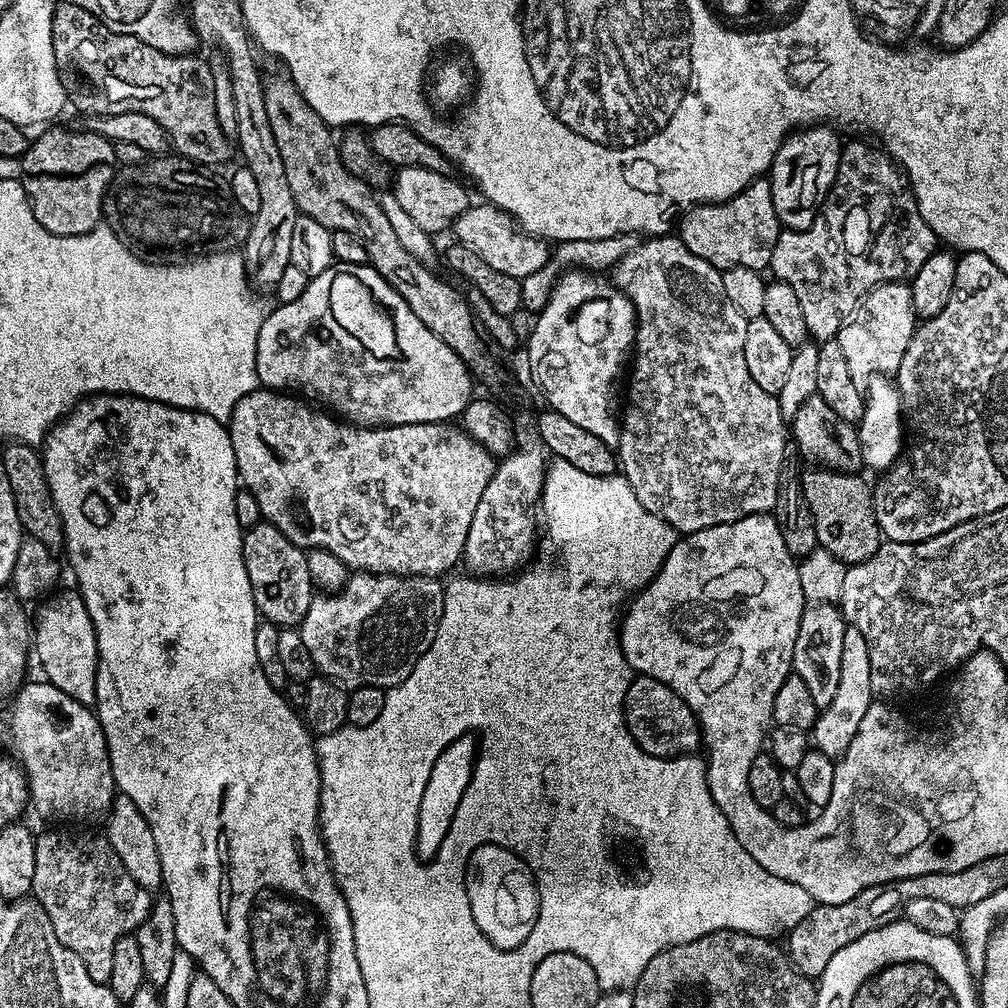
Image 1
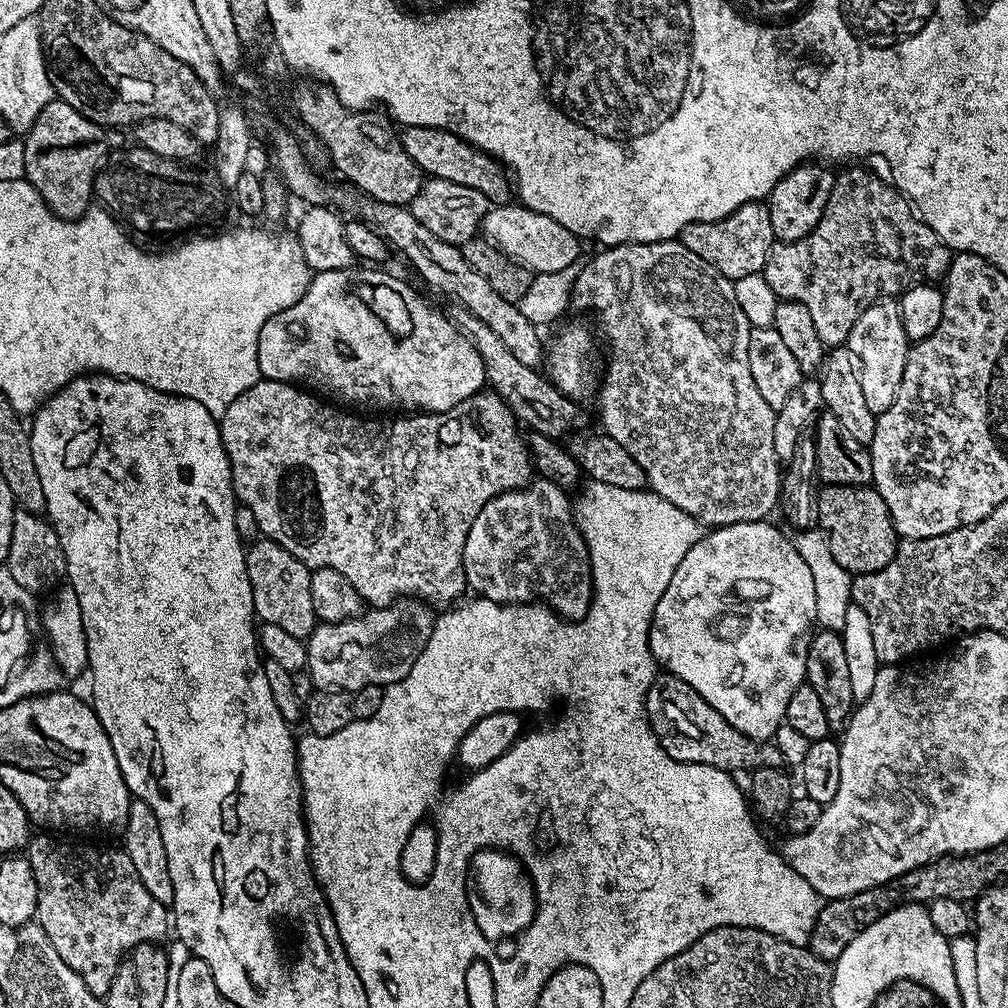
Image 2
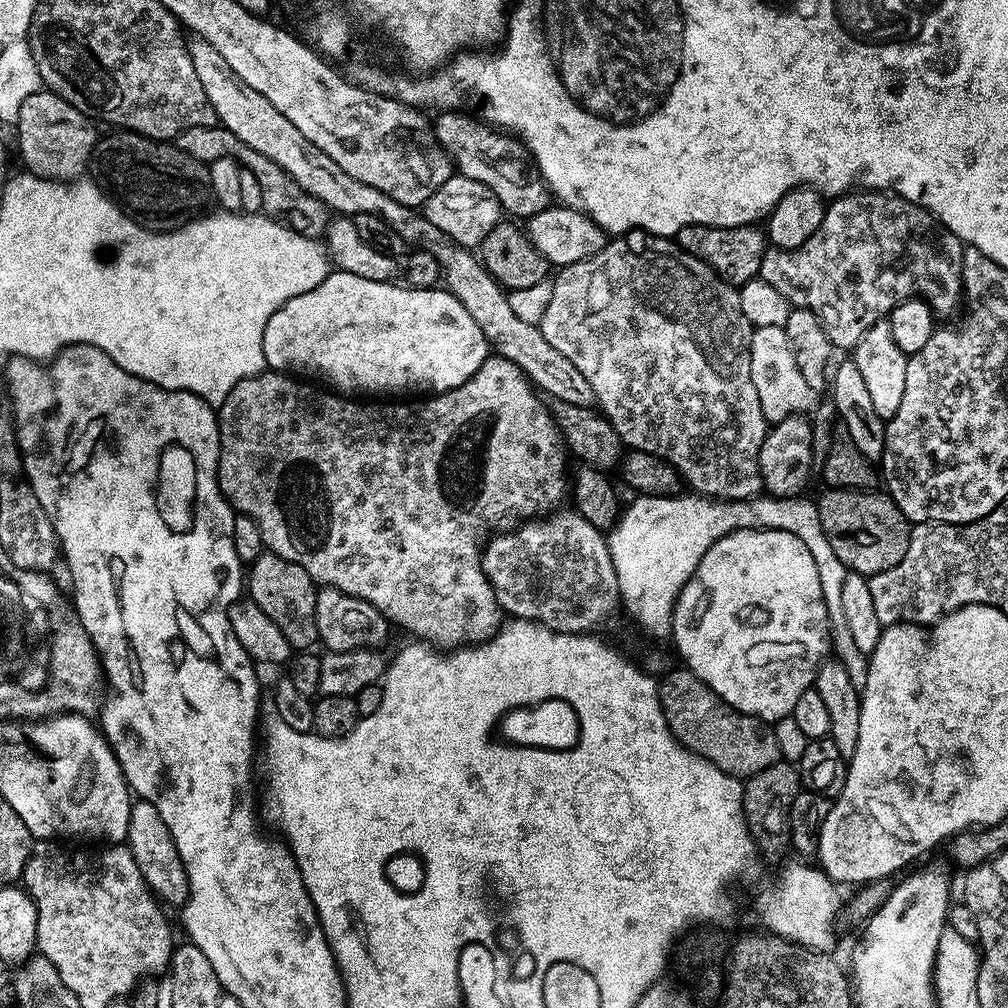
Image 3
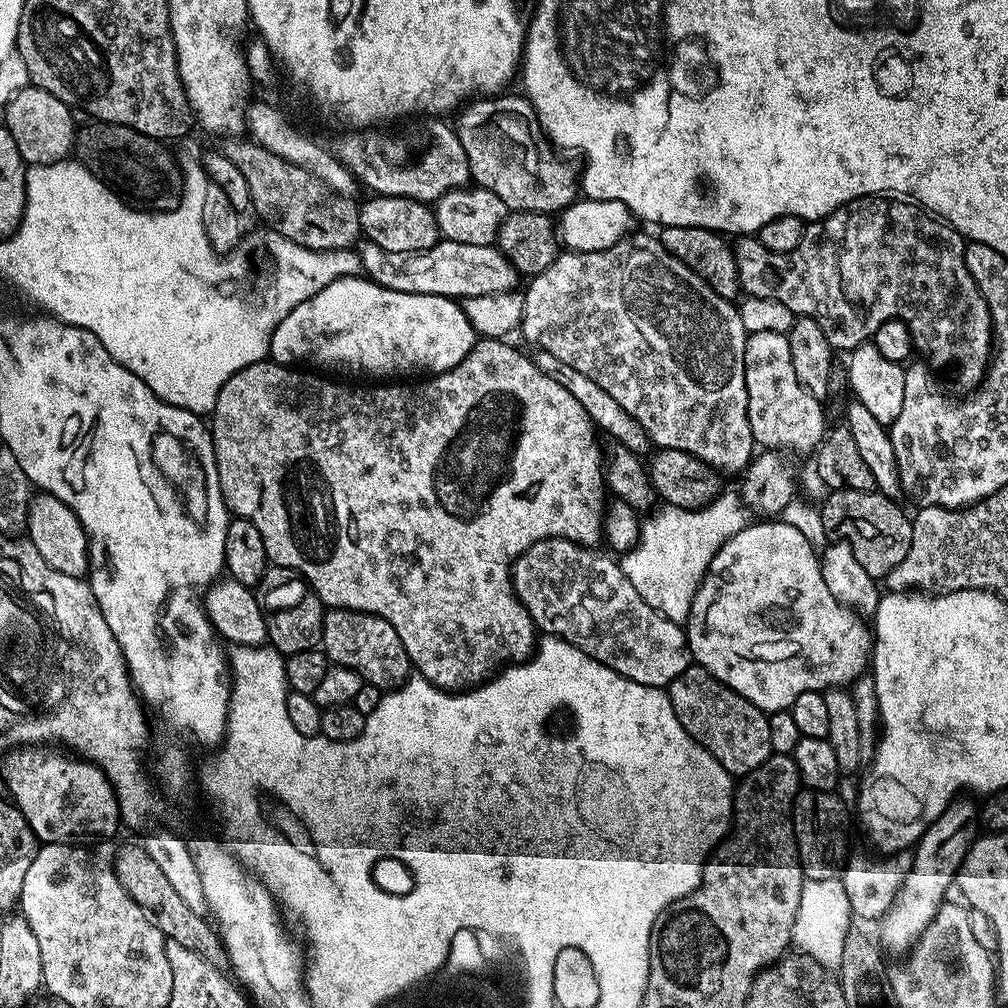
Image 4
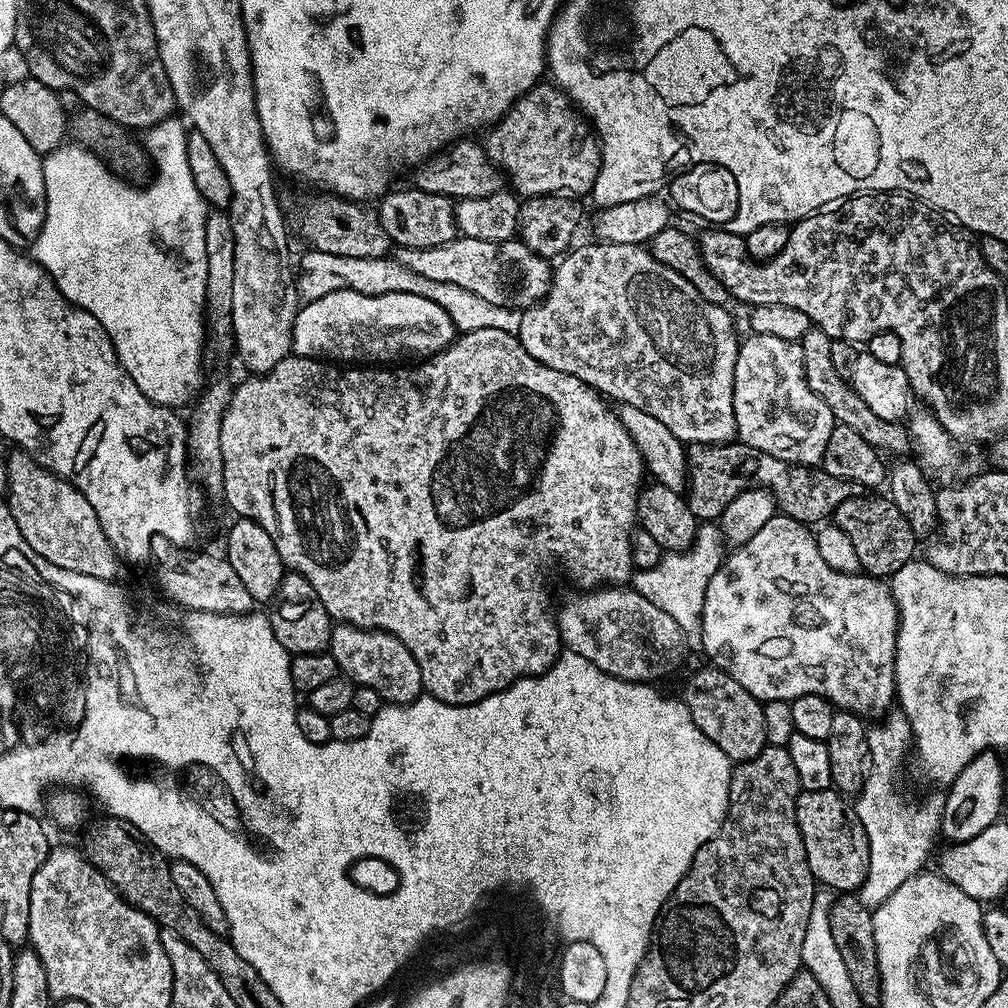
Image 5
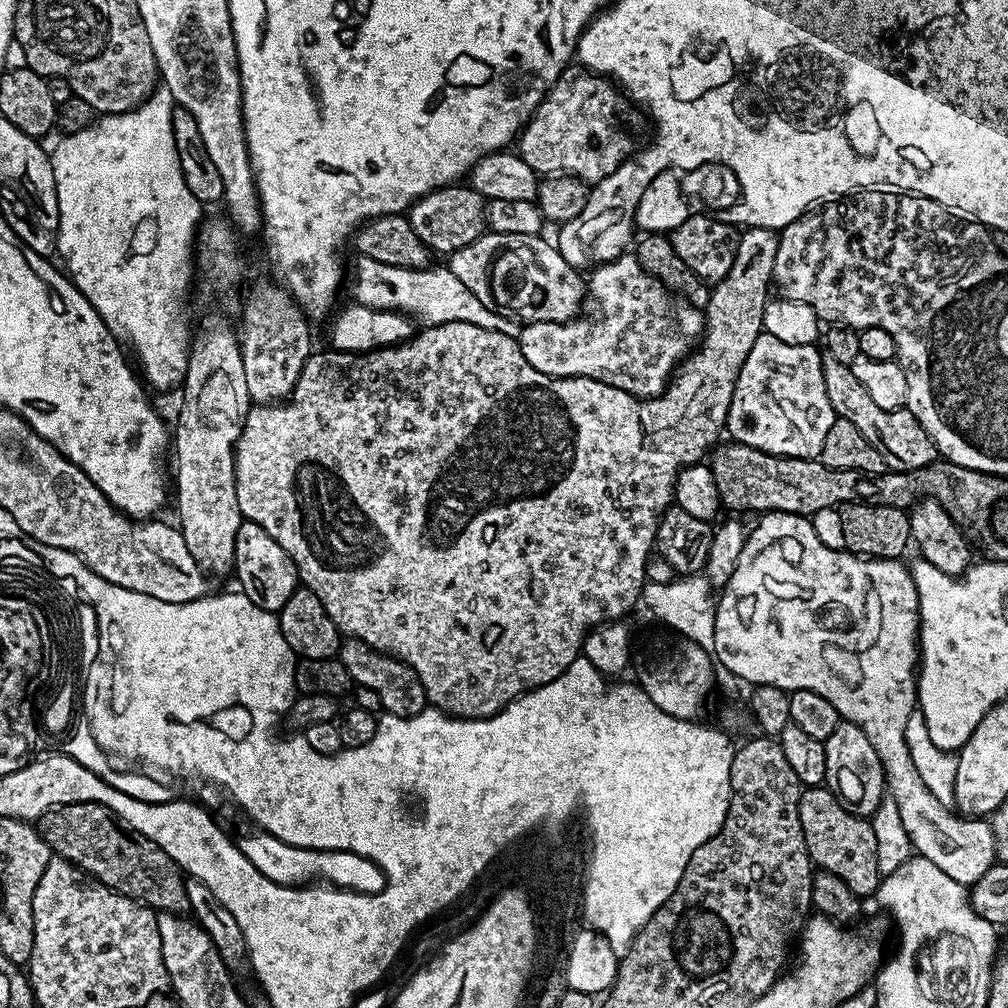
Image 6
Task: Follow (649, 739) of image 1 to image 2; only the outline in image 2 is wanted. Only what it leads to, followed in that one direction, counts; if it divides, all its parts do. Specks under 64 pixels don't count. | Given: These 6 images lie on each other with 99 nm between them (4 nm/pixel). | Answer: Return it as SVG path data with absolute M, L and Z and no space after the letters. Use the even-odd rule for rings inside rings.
M661 671L654 682L650 682L650 690L644 699L644 712L662 750L678 762L714 766L729 774L737 774L743 768L778 768L784 764L782 750L778 750L775 743L752 740L734 730L734 726L730 726L730 722L726 722L726 718L722 718L722 714L718 714L718 710L714 710L698 690L694 690L694 686L686 686L682 678L671 676L666 671Z

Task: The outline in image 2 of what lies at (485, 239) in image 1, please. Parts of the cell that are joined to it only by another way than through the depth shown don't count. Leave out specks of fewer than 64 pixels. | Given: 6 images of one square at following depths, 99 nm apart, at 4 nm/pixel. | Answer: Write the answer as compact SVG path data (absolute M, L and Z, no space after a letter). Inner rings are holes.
M519 202L491 207L481 224L483 235L507 256L526 265L533 273L550 273L562 270L579 261L581 239L566 226L556 222L549 215L532 211Z

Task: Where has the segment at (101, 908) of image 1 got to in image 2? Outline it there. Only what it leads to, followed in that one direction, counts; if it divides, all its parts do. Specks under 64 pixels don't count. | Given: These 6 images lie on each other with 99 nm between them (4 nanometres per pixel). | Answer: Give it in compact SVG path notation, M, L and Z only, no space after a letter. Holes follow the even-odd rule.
M36 834L28 843L26 867L36 895L34 928L40 939L54 950L58 962L66 966L84 996L93 1002L103 1002L106 994L110 994L110 986L122 975L120 960L128 962L145 950L159 949L164 935L170 932L170 916L161 904L154 902L123 846L71 848L68 844L59 844L55 838L52 834Z

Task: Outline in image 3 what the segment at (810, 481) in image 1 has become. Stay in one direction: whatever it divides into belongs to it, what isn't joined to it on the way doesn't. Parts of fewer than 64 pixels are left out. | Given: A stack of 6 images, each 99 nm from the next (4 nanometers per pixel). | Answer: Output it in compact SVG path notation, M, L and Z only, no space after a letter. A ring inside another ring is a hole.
M829 487L818 499L822 530L834 546L834 554L842 558L849 572L859 572L867 578L890 570L902 562L908 549L910 522L898 510L887 494L879 496L876 490Z

